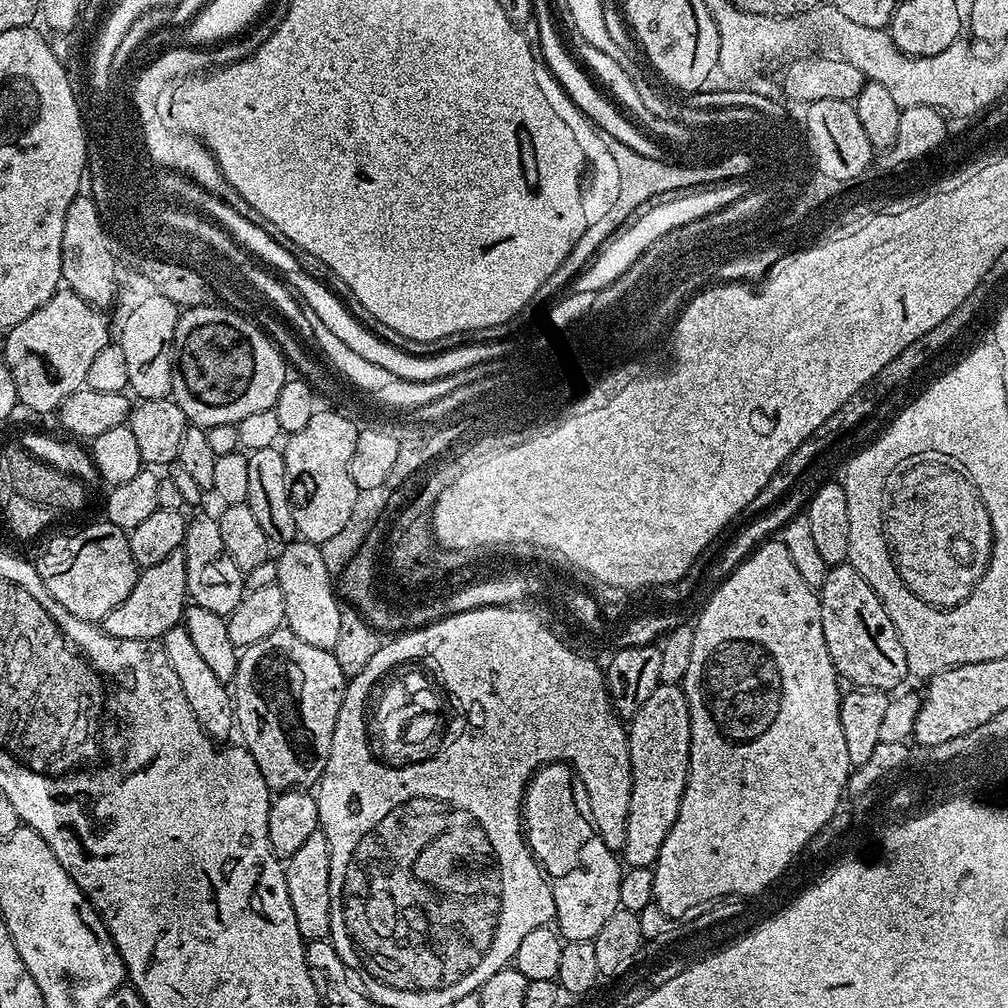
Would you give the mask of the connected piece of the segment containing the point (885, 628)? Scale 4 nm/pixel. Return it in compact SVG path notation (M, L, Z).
M843 562L829 567L818 595L822 634L837 677L841 681L849 680L852 683L849 685L860 690L891 693L891 688L898 687L909 670L894 622L890 622L876 591L858 570Z

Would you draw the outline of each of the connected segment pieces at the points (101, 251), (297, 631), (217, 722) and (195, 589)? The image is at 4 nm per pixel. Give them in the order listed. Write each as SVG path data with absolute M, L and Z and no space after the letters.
M77 195L67 210L63 227L61 277L67 287L99 308L107 308L116 294L116 264L104 231L106 226L92 198Z
M297 538L290 544L283 545L279 549L280 556L275 557L276 561L276 585L282 590L284 599L284 619L286 626L299 640L310 646L318 646L332 650L338 640L340 626L341 601L337 597L334 587L333 573L328 573L329 561L320 553L320 545L310 540Z
M177 626L162 637L162 647L168 655L170 666L174 674L178 674L178 682L182 682L182 694L186 694L186 702L190 704L190 710L194 718L200 723L200 728L205 736L216 742L224 742L228 735L234 732L234 696L229 685L225 681L219 680L214 675L214 670L210 670L210 665L202 659L202 654L194 647L194 642L190 642L190 634L183 626Z
M215 515L189 519L184 530L182 551L191 603L227 618L244 597L246 576L238 570L238 566L234 566L234 558L226 554L219 519Z

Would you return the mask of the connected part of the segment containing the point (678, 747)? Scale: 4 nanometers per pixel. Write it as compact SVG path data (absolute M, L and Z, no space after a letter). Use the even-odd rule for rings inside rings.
M657 684L654 694L642 702L642 710L632 716L626 735L632 789L629 792L622 860L629 868L652 868L670 826L676 821L684 783L688 781L690 716L683 687L680 684Z

